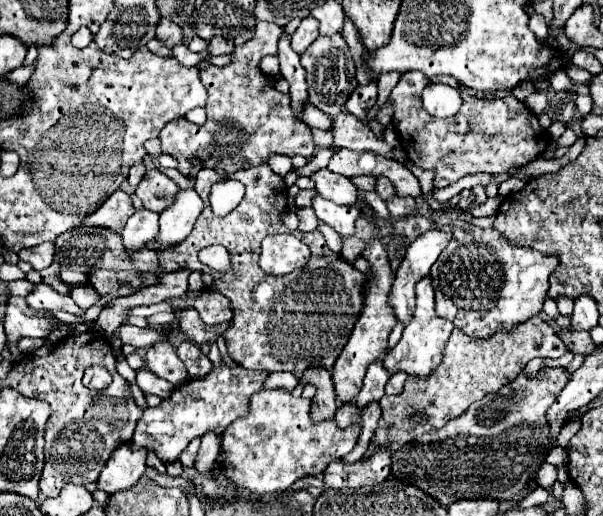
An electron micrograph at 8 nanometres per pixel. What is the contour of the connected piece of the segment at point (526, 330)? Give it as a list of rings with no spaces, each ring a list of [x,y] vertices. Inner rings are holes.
[[[540,315],[522,321],[516,329],[500,329],[500,333],[492,333],[492,337],[480,341],[476,341],[476,337],[468,337],[462,329],[454,329],[444,347],[442,363],[428,377],[408,377],[404,393],[398,393],[396,397],[384,395],[384,399],[380,399],[382,415],[366,457],[370,457],[380,445],[396,451],[428,431],[442,429],[448,421],[460,417],[474,401],[480,401],[484,395],[496,393],[502,385],[510,383],[530,359],[558,359],[566,351],[568,347]]]

